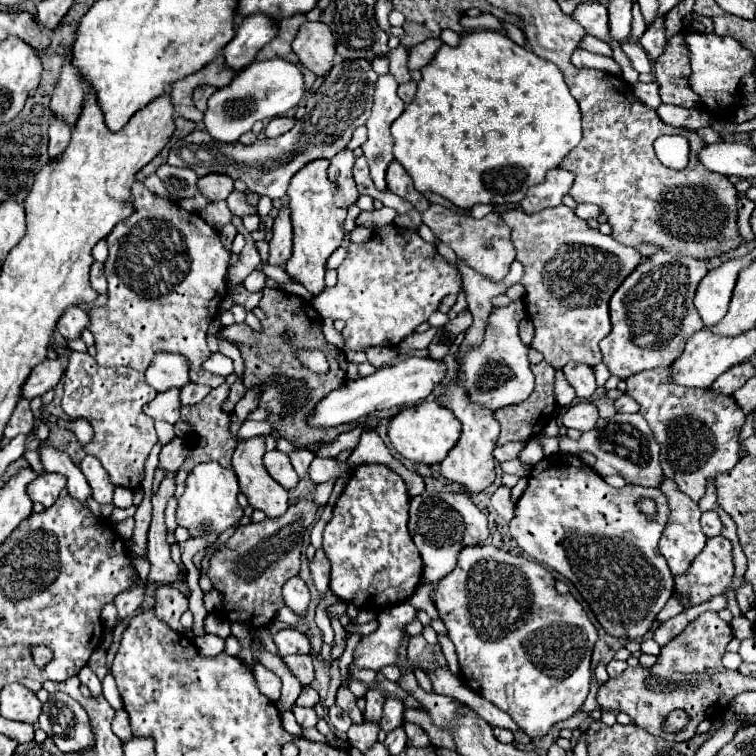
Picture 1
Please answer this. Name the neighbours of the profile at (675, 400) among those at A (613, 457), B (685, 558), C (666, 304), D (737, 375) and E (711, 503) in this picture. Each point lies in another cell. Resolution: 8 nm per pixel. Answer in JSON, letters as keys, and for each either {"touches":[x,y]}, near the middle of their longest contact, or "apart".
{"A":{"touches":[655,440]},"B":{"touches":[680,490]},"C":{"touches":[647,369]},"D":{"touches":[720,392]},"E":{"touches":[705,488]}}

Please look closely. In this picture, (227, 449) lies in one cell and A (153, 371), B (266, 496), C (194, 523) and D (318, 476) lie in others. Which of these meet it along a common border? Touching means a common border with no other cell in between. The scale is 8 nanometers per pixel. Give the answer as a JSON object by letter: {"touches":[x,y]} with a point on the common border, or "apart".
{"A":"apart","B":{"touches":[233,453]},"C":{"touches":[197,465]},"D":"apart"}

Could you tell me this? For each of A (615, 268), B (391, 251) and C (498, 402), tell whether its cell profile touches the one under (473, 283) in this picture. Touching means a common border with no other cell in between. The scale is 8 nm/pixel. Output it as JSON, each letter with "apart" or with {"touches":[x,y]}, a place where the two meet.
{"A":{"touches":[522,267]},"B":{"touches":[460,277]},"C":{"touches":[481,339]}}

